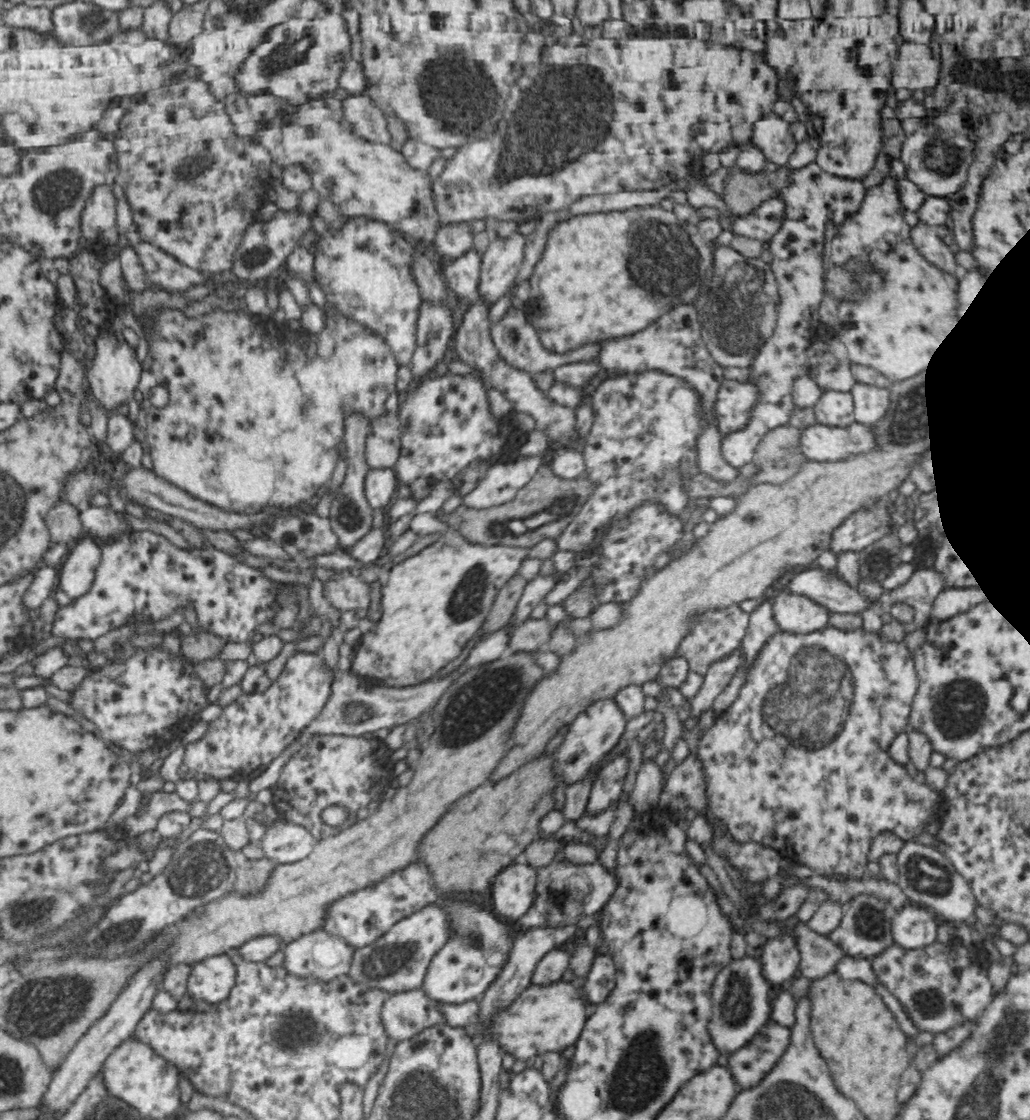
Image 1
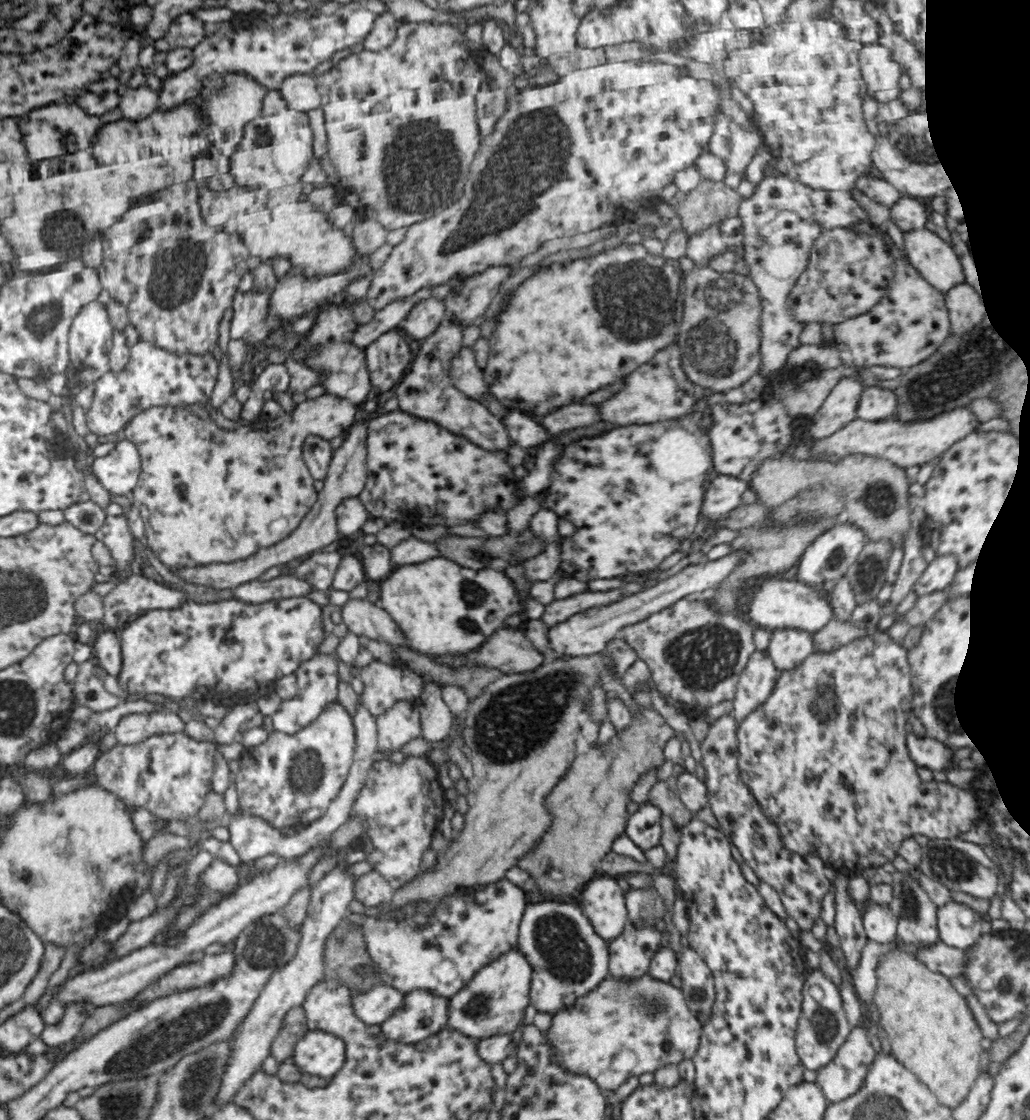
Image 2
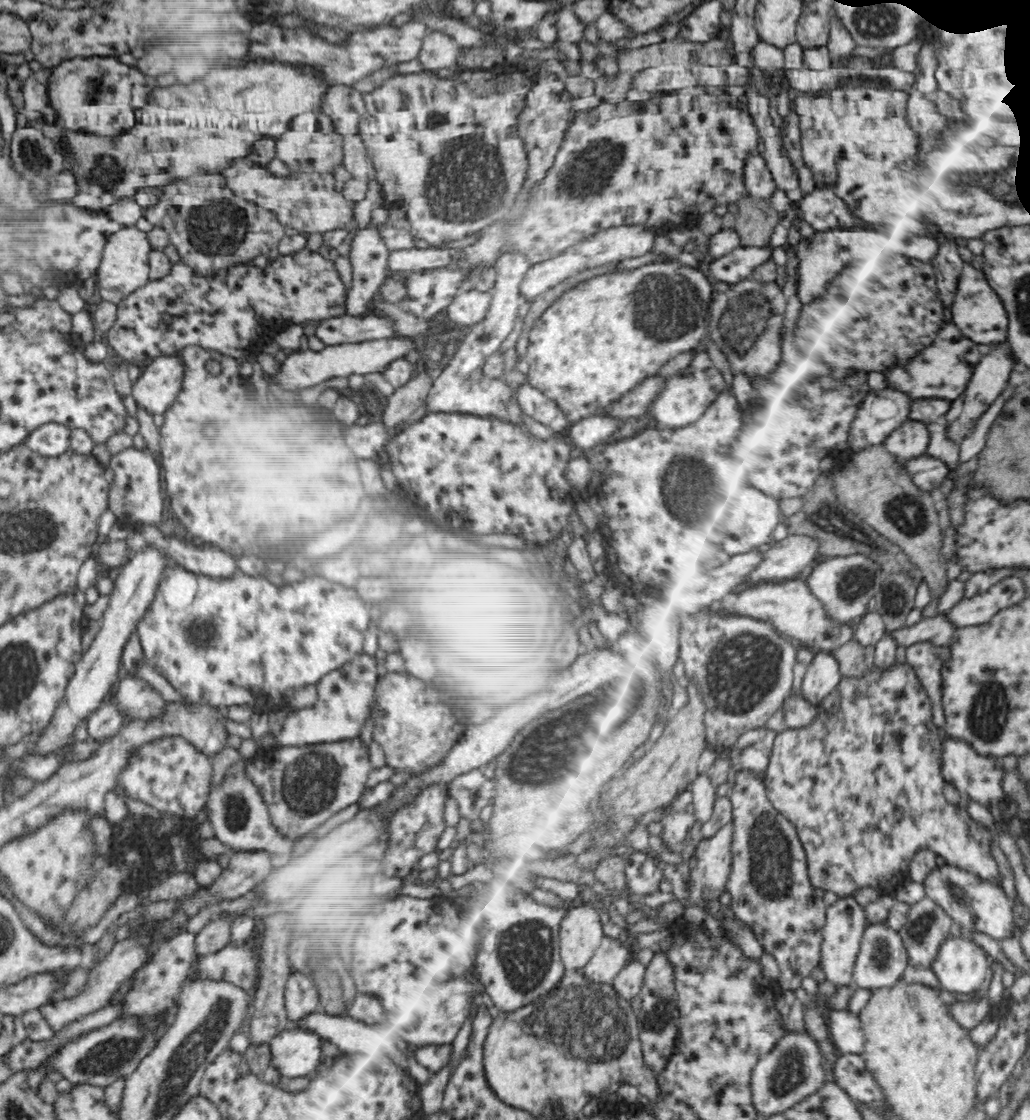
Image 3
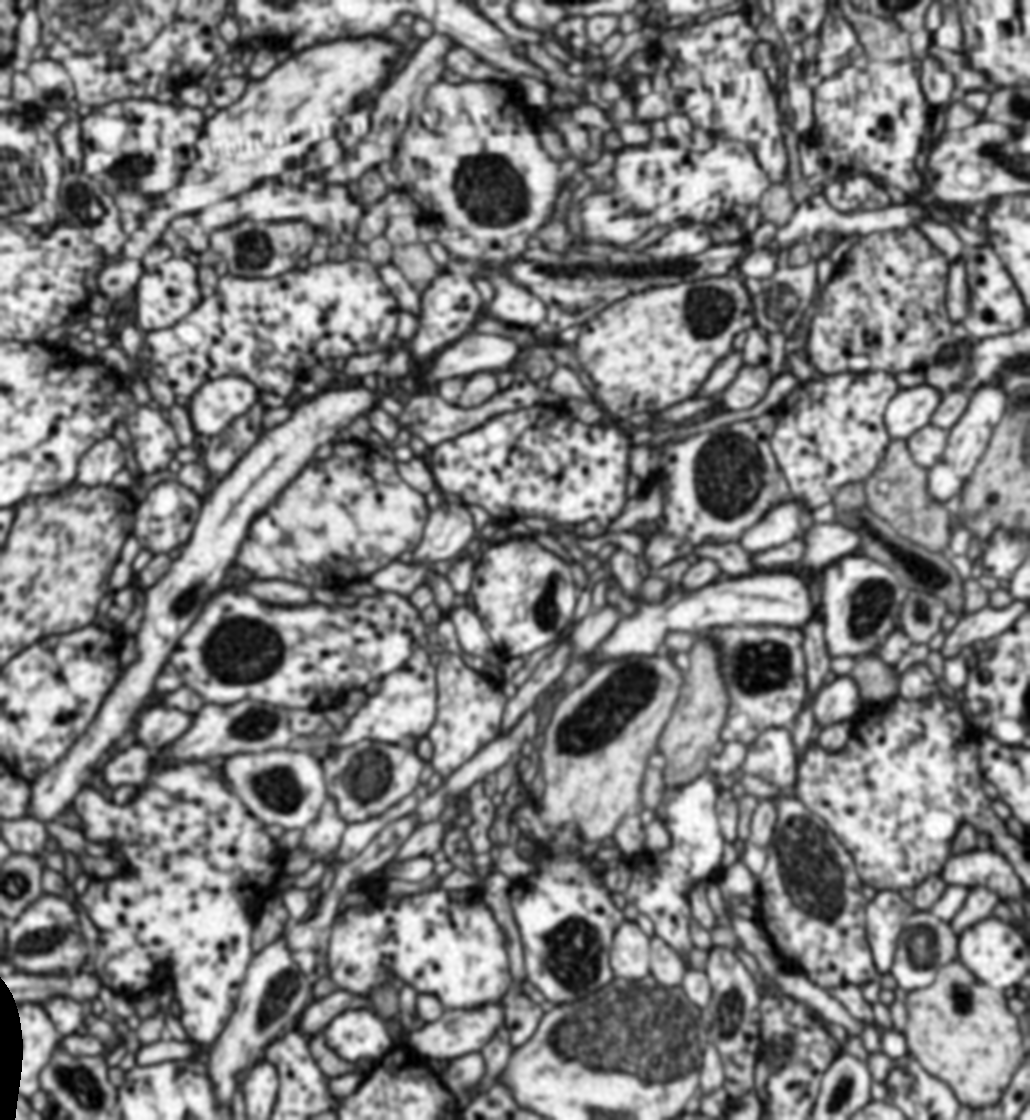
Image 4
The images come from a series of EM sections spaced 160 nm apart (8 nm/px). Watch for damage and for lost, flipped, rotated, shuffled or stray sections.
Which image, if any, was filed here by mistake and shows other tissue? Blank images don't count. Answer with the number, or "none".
none

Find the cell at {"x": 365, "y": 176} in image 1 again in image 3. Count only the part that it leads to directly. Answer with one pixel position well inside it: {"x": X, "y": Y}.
{"x": 308, "y": 203}

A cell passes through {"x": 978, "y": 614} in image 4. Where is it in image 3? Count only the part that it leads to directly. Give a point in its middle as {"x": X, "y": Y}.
{"x": 980, "y": 610}

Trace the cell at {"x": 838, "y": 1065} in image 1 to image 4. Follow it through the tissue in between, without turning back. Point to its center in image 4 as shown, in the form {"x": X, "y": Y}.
{"x": 961, "y": 1031}

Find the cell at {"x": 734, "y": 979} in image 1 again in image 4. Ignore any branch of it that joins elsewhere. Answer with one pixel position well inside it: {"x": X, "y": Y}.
{"x": 845, "y": 1092}

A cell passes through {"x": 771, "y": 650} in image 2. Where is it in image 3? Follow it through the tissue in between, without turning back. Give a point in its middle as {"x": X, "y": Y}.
{"x": 822, "y": 677}

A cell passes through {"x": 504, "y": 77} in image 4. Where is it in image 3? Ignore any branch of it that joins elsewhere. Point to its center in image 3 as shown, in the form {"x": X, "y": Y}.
{"x": 439, "y": 52}

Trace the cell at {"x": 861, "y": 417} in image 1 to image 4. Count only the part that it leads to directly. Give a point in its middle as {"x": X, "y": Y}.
{"x": 927, "y": 446}

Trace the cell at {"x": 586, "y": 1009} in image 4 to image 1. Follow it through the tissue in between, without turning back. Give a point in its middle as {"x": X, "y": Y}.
{"x": 546, "y": 1018}

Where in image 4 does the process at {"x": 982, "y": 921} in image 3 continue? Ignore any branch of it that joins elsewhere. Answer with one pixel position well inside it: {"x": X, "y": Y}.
{"x": 987, "y": 867}

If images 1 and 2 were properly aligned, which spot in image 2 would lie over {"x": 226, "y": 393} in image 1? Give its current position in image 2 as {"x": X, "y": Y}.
{"x": 211, "y": 469}

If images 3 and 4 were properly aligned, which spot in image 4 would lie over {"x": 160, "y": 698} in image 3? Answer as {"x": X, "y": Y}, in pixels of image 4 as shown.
{"x": 194, "y": 713}

